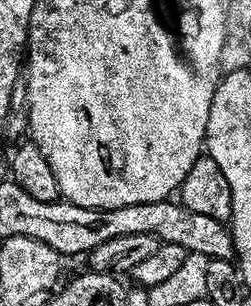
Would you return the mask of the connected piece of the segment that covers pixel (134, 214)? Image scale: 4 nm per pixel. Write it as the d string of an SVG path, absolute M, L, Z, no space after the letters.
M28 194L19 196L19 200L27 205L27 212L30 212L39 223L50 224L55 235L85 236L86 249L89 250L108 240L120 241L120 236L134 238L157 232L158 241L183 246L186 253L194 252L203 254L206 258L223 258L224 260L233 260L235 256L233 233L226 221L209 218L207 214L188 212L180 202L174 202L172 199L104 210L81 208L77 204L68 202L39 201L31 199Z

